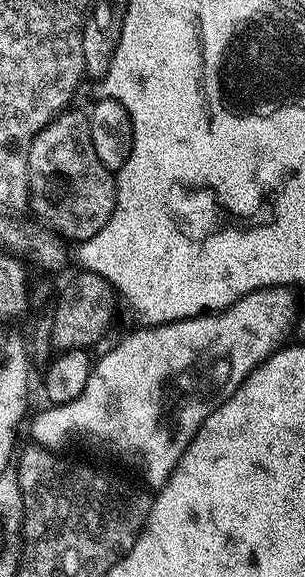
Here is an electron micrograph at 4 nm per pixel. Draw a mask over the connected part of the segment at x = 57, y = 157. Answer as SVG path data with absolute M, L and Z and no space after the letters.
M68 108L33 140L27 161L27 194L31 198L32 215L54 226L62 235L67 233L81 243L97 236L113 216L115 207L115 174L97 156L93 148L91 119L76 108Z

